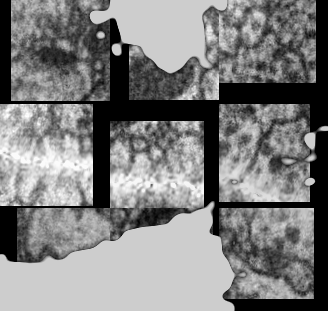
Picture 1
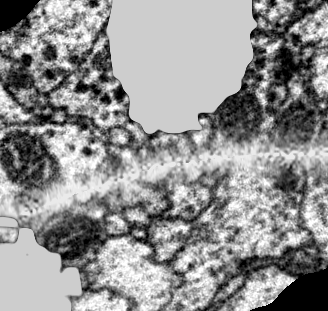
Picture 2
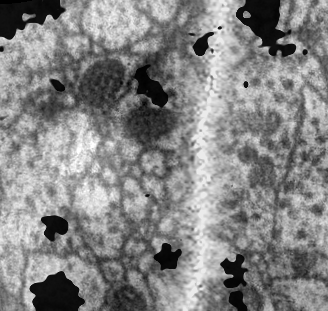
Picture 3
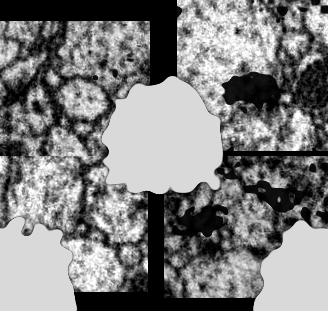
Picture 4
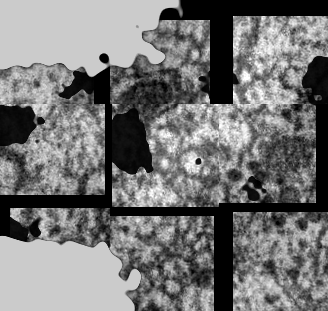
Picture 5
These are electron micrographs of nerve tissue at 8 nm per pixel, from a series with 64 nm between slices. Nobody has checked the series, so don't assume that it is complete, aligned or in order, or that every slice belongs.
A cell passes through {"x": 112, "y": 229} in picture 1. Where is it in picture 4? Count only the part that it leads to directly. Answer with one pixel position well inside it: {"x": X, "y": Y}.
{"x": 129, "y": 255}

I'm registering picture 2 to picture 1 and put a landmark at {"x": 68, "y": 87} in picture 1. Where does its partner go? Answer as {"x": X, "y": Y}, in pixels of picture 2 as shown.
{"x": 250, "y": 179}

